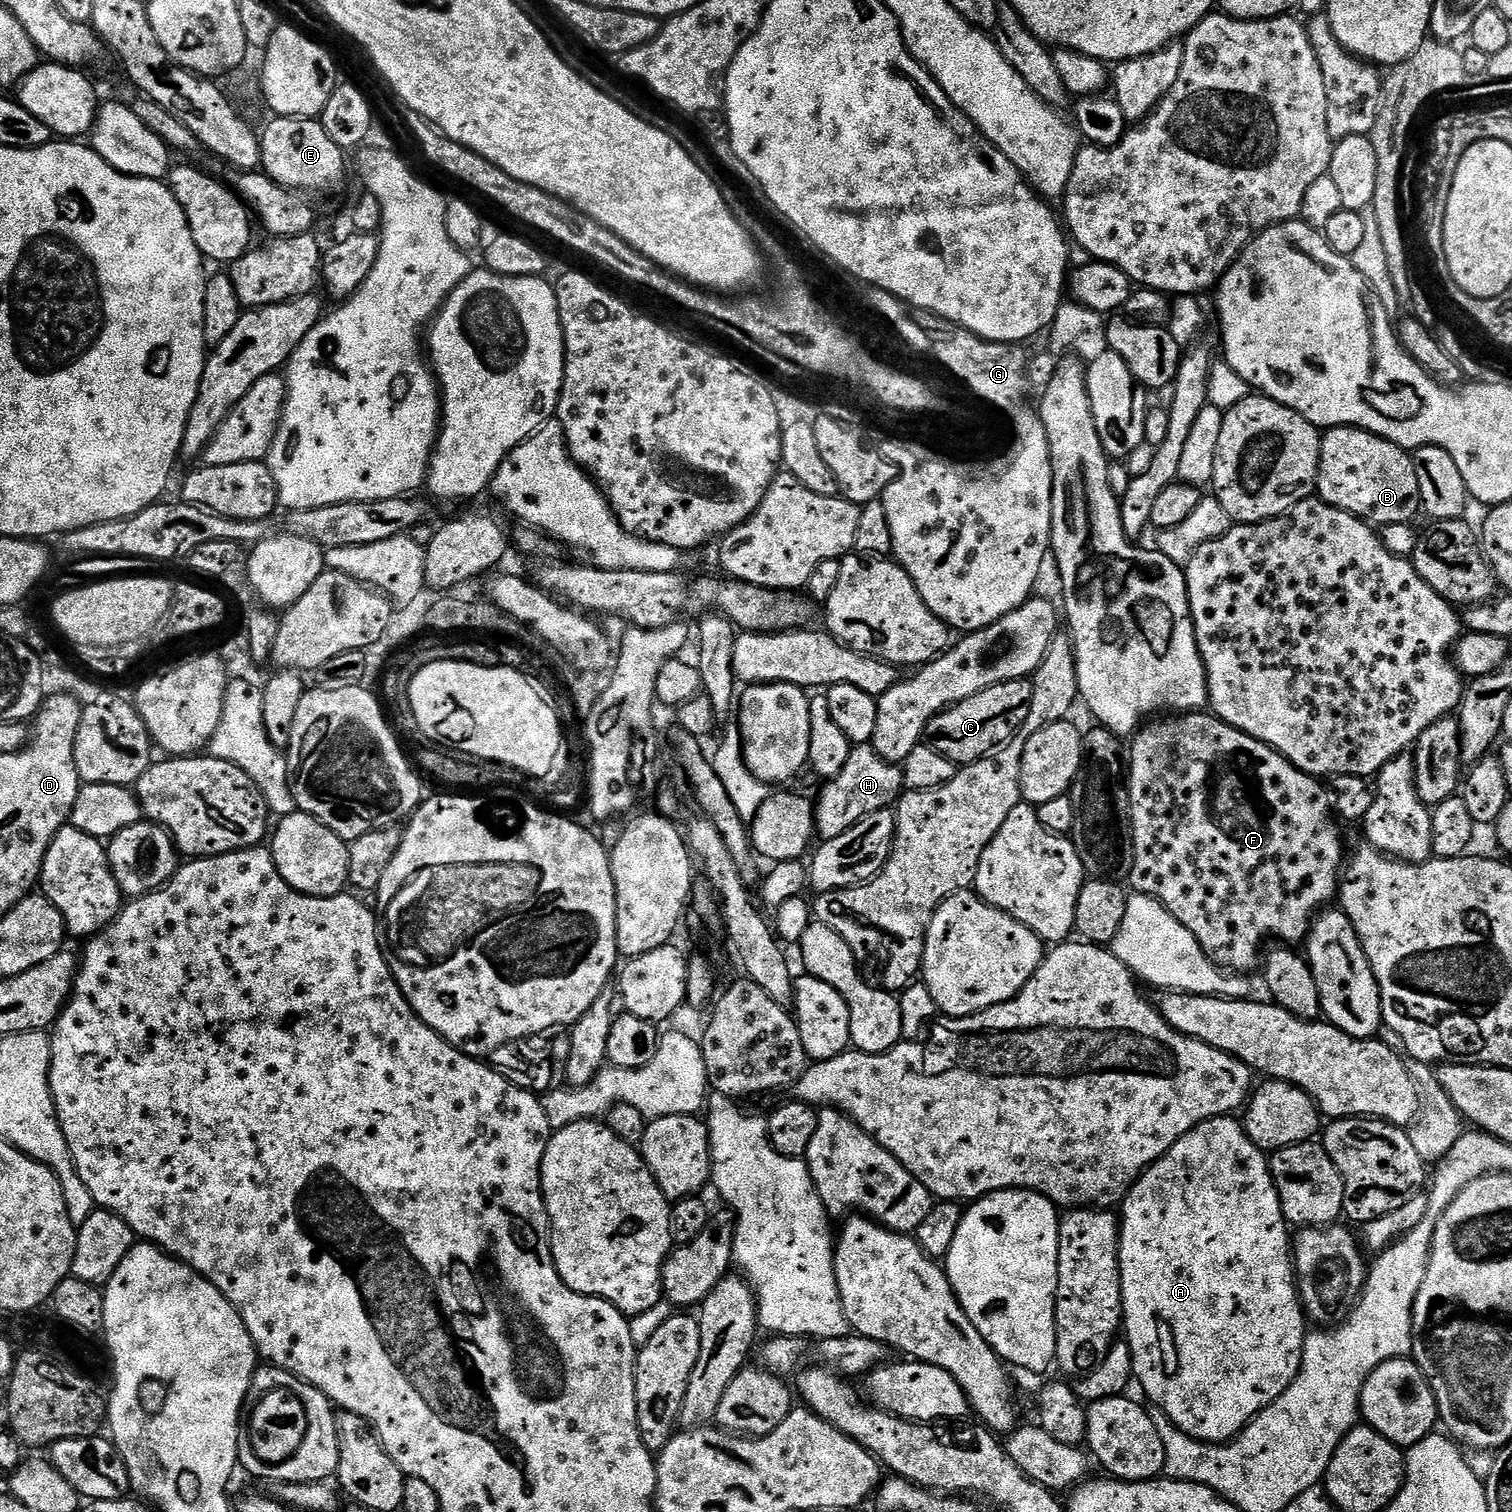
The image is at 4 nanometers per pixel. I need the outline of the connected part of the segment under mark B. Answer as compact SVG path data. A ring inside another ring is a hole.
M1329 428L1320 441L1319 499L1373 525L1406 524L1421 511L1418 477L1405 449L1362 428Z

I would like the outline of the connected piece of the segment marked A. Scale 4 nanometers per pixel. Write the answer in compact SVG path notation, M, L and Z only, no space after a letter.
M1231 1115L1215 1116L1212 1120L1203 1120L1194 1130L1190 1130L1178 1142L1174 1142L1174 1146L1170 1146L1167 1154L1161 1160L1155 1160L1151 1168L1147 1168L1143 1176L1136 1181L1128 1190L1128 1195L1123 1197L1122 1205L1124 1209L1118 1212L1118 1223L1120 1225L1120 1293L1124 1299L1122 1305L1122 1332L1126 1337L1126 1343L1130 1354L1132 1355L1132 1376L1140 1383L1140 1388L1153 1401L1155 1407L1160 1408L1166 1414L1166 1418L1170 1418L1170 1422L1174 1426L1178 1426L1178 1430L1184 1432L1192 1439L1200 1440L1202 1443L1208 1444L1226 1444L1239 1436L1240 1432L1249 1424L1249 1422L1257 1416L1264 1408L1268 1408L1276 1401L1282 1393L1290 1386L1290 1382L1294 1382L1294 1378L1300 1373L1302 1366L1302 1350L1304 1349L1304 1338L1306 1335L1306 1313L1304 1305L1300 1302L1300 1289L1296 1286L1296 1277L1294 1275L1294 1261L1292 1258L1292 1244L1290 1243L1290 1225L1284 1219L1284 1211L1280 1205L1278 1198L1278 1190L1272 1181L1270 1171L1270 1160L1263 1148L1260 1148L1244 1133L1244 1125L1239 1119L1233 1118Z

